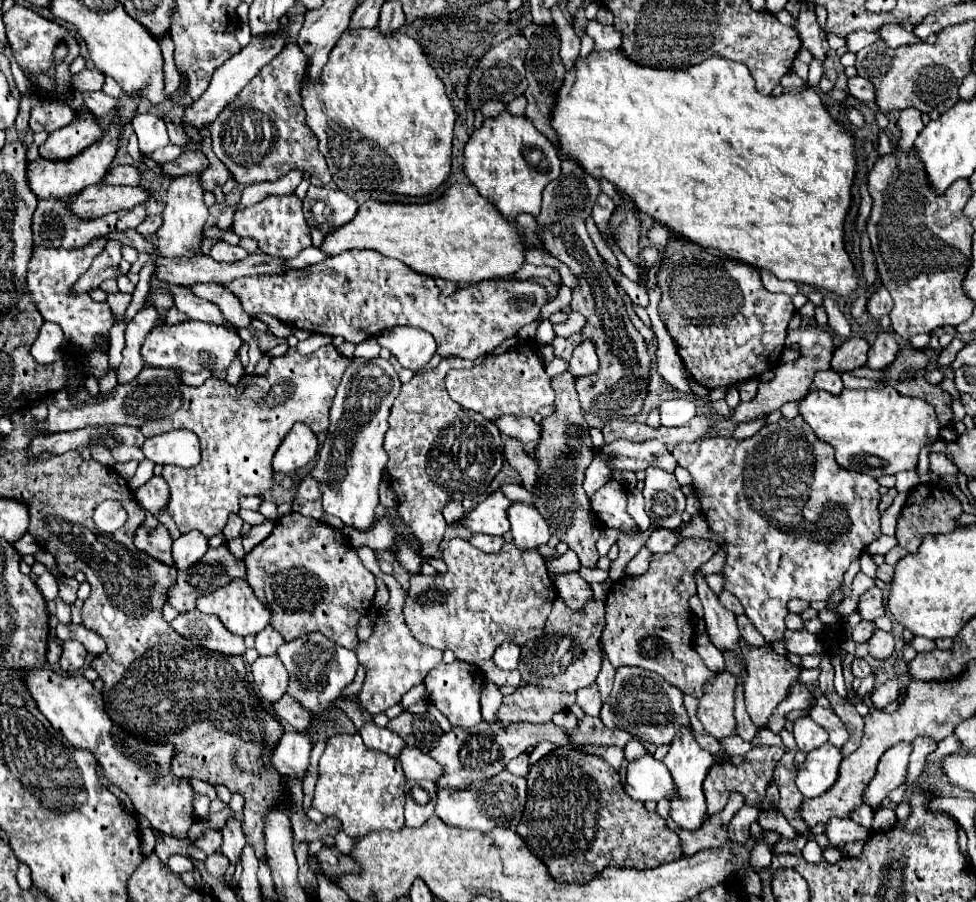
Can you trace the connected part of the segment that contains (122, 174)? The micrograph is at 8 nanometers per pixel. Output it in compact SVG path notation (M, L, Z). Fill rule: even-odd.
M115 166L103 176L105 184L113 186L137 186L139 184L139 168L137 166Z

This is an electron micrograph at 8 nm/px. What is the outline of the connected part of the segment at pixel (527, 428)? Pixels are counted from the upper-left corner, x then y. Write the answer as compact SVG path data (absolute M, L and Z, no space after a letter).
M499 416L497 420L491 420L501 434L509 438L517 438L525 444L537 442L541 436L541 426L535 424L531 418L517 418L517 416Z

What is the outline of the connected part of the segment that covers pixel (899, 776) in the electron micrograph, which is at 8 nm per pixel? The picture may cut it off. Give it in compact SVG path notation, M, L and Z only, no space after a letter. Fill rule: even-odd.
M897 744L883 754L877 766L877 774L873 776L871 784L865 788L865 796L861 796L863 804L875 808L883 800L887 800L891 790L895 790L899 784L905 784L905 772L911 750L913 744Z

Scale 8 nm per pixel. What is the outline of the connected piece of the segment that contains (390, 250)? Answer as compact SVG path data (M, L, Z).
M453 184L441 198L425 204L367 200L357 216L323 238L321 250L327 256L345 250L375 250L387 258L397 258L413 272L451 280L455 284L475 284L503 278L525 264L523 246L511 222L485 200L473 184Z

